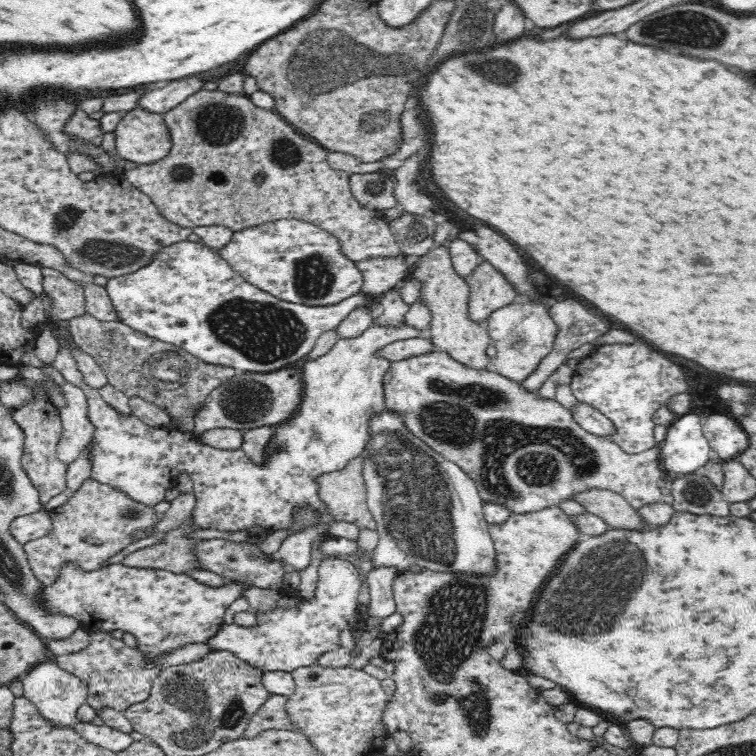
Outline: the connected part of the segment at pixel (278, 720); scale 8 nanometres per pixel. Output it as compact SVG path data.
M270 695L270 698L252 716L243 736L252 738L266 729L293 730L290 719L285 715L285 697Z

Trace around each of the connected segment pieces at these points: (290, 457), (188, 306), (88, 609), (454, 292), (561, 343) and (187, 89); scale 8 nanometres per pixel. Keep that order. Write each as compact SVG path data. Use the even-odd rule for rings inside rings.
M371 325L362 336L358 336L358 338L340 338L336 341L336 344L326 353L324 356L320 358L315 358L314 360L309 360L304 363L302 366L301 373L301 383L302 383L302 396L300 404L296 407L296 412L292 414L288 420L276 424L272 426L272 438L266 442L266 450L264 450L264 458L260 464L252 464L250 458L241 450L241 448L236 448L236 450L220 450L202 442L199 442L199 438L196 434L186 433L184 431L179 431L175 427L159 427L152 428L147 426L142 420L139 420L136 415L132 414L121 414L118 410L115 410L114 407L110 406L110 403L106 402L102 395L100 394L99 389L96 387L92 387L92 385L88 385L86 379L84 379L84 375L82 375L82 369L80 369L80 365L78 365L78 359L74 357L74 348L78 347L75 344L75 341L72 339L72 336L66 335L66 333L62 333L59 338L59 351L56 356L56 360L52 362L52 365L66 377L68 382L79 386L83 391L85 391L85 397L87 400L87 408L88 415L90 418L90 423L94 425L94 436L92 436L92 440L90 440L87 448L90 451L90 479L102 484L106 485L114 491L118 491L120 493L124 493L128 498L134 500L134 502L139 502L144 506L149 506L153 508L156 504L160 504L160 502L164 502L164 494L169 489L172 489L176 486L177 481L181 475L186 475L190 481L193 483L193 493L195 495L195 505L192 509L191 516L189 517L189 522L195 528L212 528L212 530L220 530L220 532L240 532L241 530L252 530L252 528L260 528L266 534L276 532L278 530L283 530L287 532L287 535L284 537L283 542L281 543L280 549L274 554L275 557L284 559L290 565L295 566L295 570L300 570L305 568L310 564L311 560L311 551L313 547L317 543L322 543L325 540L333 538L330 533L330 526L332 524L336 524L338 522L338 517L330 511L330 507L326 507L326 502L320 499L319 492L319 479L326 474L341 472L344 470L344 466L348 466L350 464L350 460L354 460L359 457L363 457L368 444L373 440L371 434L371 421L375 418L375 416L382 415L385 412L385 394L384 394L384 386L383 386L383 378L390 366L391 361L386 360L385 358L377 357L377 350L381 349L383 346L389 345L390 342L394 342L397 340L402 340L405 338L418 338L423 336L424 332L419 328L414 328L413 326L402 326L402 328L380 328L379 326ZM298 508L309 508L315 514L315 521L308 525L307 527L302 527L301 529L292 529L294 526L294 518L296 518L296 510Z
M183 240L162 247L153 254L151 261L130 274L110 277L106 292L116 311L117 320L136 332L162 342L183 348L188 355L204 363L230 366L237 372L267 373L304 358L315 345L317 338L335 328L354 310L374 310L380 306L379 296L360 291L332 306L306 306L286 302L250 284L240 273L232 269L216 250L202 241Z
M120 562L90 572L82 572L79 568L75 568L75 564L66 564L62 568L58 582L54 582L52 586L44 586L42 593L46 609L76 617L80 621L80 628L86 632L94 627L104 631L122 630L132 633L136 640L135 648L145 659L144 666L156 668L162 656L175 653L182 646L189 644L207 644L210 638L214 638L222 625L225 625L224 616L230 604L236 598L240 598L242 592L250 590L250 587L248 581L238 581L238 579L226 579L221 585L206 585L184 573L146 567L135 569Z
M437 244L424 256L414 258L410 277L424 281L420 295L430 307L431 323L426 337L433 346L446 351L456 362L468 368L488 369L492 358L486 353L486 348L492 343L491 338L485 325L472 322L468 317L469 284L467 278L456 274L448 249Z
M564 300L564 302L555 302L553 305L548 305L549 315L557 326L557 335L553 342L553 349L541 360L536 369L533 370L524 380L519 382L519 385L530 394L535 394L546 384L546 380L550 378L560 364L565 362L568 356L583 344L591 343L594 338L604 334L610 326L598 318L594 312L586 309L586 306L578 300Z
M190 76L178 82L169 82L162 88L148 90L140 95L137 106L154 114L164 114L174 108L180 101L200 90L201 84L206 81Z

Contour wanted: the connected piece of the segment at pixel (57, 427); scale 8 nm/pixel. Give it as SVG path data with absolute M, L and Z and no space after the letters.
M40 394L34 402L28 402L22 408L14 410L13 415L25 434L25 446L21 460L22 467L24 467L32 485L38 491L39 501L43 508L57 494L66 490L68 464L58 459L57 456L57 445L62 437L63 430L59 412L56 405Z

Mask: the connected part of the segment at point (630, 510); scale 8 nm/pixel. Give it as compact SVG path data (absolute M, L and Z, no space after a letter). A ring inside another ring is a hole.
M584 490L573 496L586 512L599 516L610 527L619 529L641 529L643 520L637 509L612 490Z

